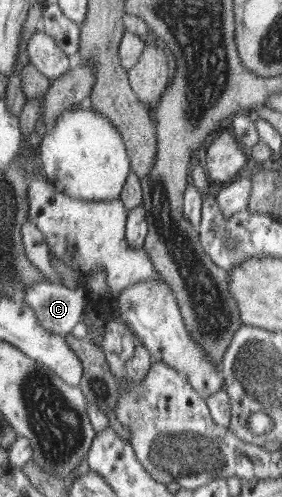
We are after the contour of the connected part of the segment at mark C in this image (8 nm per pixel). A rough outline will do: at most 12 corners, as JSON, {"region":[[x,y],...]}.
{"region":[[27,285],[22,300],[45,330],[67,336],[80,322],[89,290]]}

